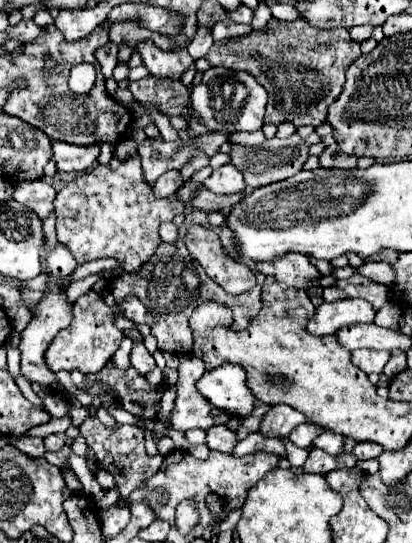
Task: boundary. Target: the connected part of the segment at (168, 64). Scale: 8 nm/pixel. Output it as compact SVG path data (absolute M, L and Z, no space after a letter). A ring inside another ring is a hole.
M143 40L137 44L137 52L143 58L143 64L153 76L159 78L181 78L181 74L187 70L189 64L193 64L193 58L187 54L187 50L161 50L151 40Z

